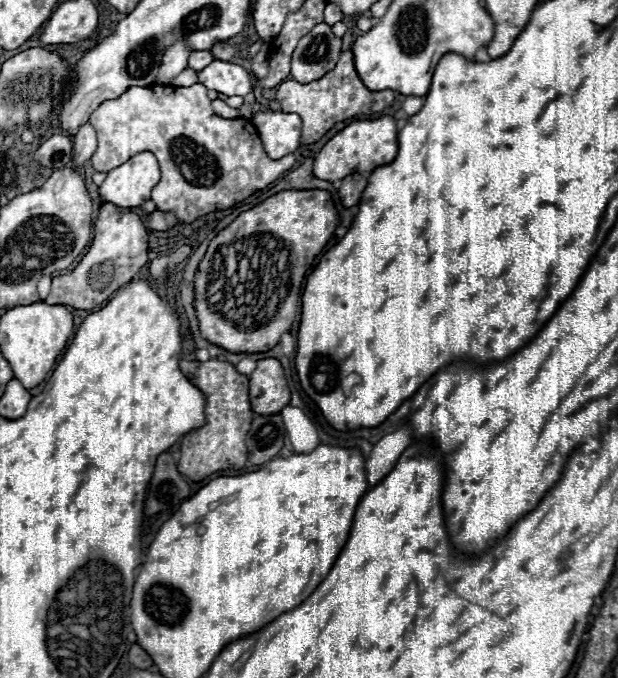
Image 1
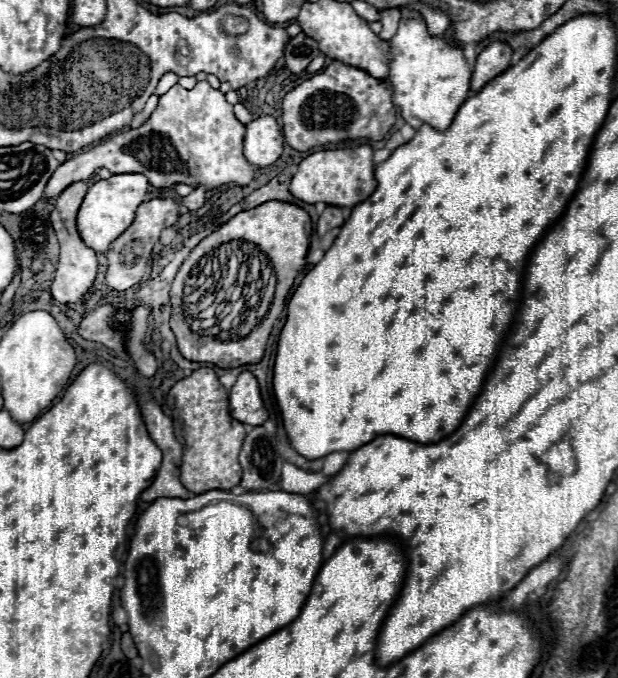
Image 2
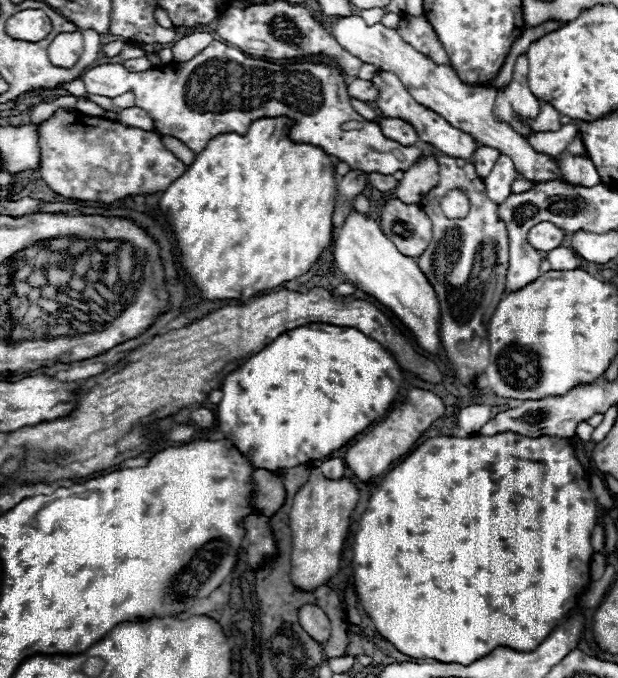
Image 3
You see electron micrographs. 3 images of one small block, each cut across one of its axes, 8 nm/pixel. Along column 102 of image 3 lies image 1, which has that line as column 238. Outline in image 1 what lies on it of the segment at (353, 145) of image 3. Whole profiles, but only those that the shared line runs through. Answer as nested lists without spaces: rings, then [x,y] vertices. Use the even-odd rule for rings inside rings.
[[[214,60],[202,72],[198,72],[198,82],[224,96],[246,96],[252,92],[248,76],[250,74],[240,64]]]

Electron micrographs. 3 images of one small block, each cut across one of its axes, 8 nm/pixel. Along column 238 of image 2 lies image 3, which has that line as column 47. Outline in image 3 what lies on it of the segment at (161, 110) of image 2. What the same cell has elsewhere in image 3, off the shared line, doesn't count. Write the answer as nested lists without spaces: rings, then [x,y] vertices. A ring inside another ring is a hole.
[[[58,110],[48,122],[40,124],[38,132],[40,132],[40,148],[42,148],[42,158],[40,158],[42,180],[48,184],[48,188],[52,188],[54,192],[66,198],[98,200],[110,204],[130,194],[164,192],[186,170],[186,166],[172,152],[166,150],[160,134],[152,130],[126,128],[106,118],[94,118],[94,116],[84,116],[80,112]]]

